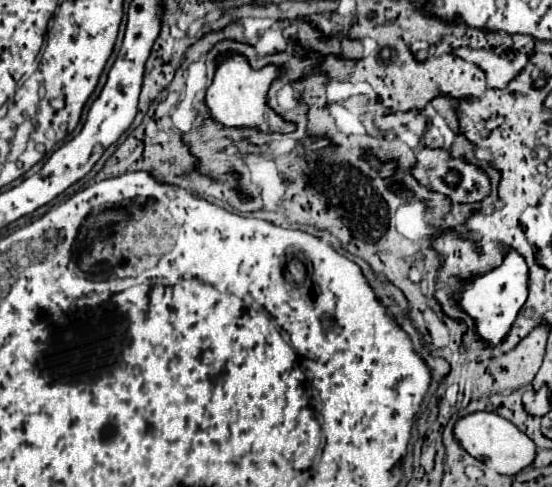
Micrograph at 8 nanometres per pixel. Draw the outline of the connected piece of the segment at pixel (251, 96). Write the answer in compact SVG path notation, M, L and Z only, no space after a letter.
M242 55L220 57L214 81L206 93L206 105L210 107L212 117L226 127L246 125L246 127L258 127L263 132L267 132L267 130L281 133L292 131L294 125L284 121L275 113L270 115L269 122L264 121L265 111L269 108L267 106L267 92L276 75L278 75L278 67L274 67L274 65L266 65L264 69L256 71L256 69L250 69L248 61Z

